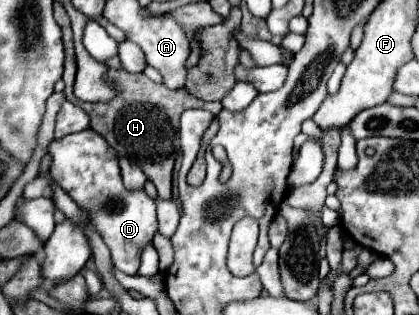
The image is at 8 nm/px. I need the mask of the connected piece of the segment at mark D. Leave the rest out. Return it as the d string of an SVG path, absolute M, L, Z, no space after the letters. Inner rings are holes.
M94 129L54 139L48 147L52 157L50 175L52 179L84 209L90 213L92 227L102 235L104 243L112 253L116 269L136 275L140 267L140 253L152 243L158 231L156 203L144 191L128 191L122 185L118 157L102 135Z

